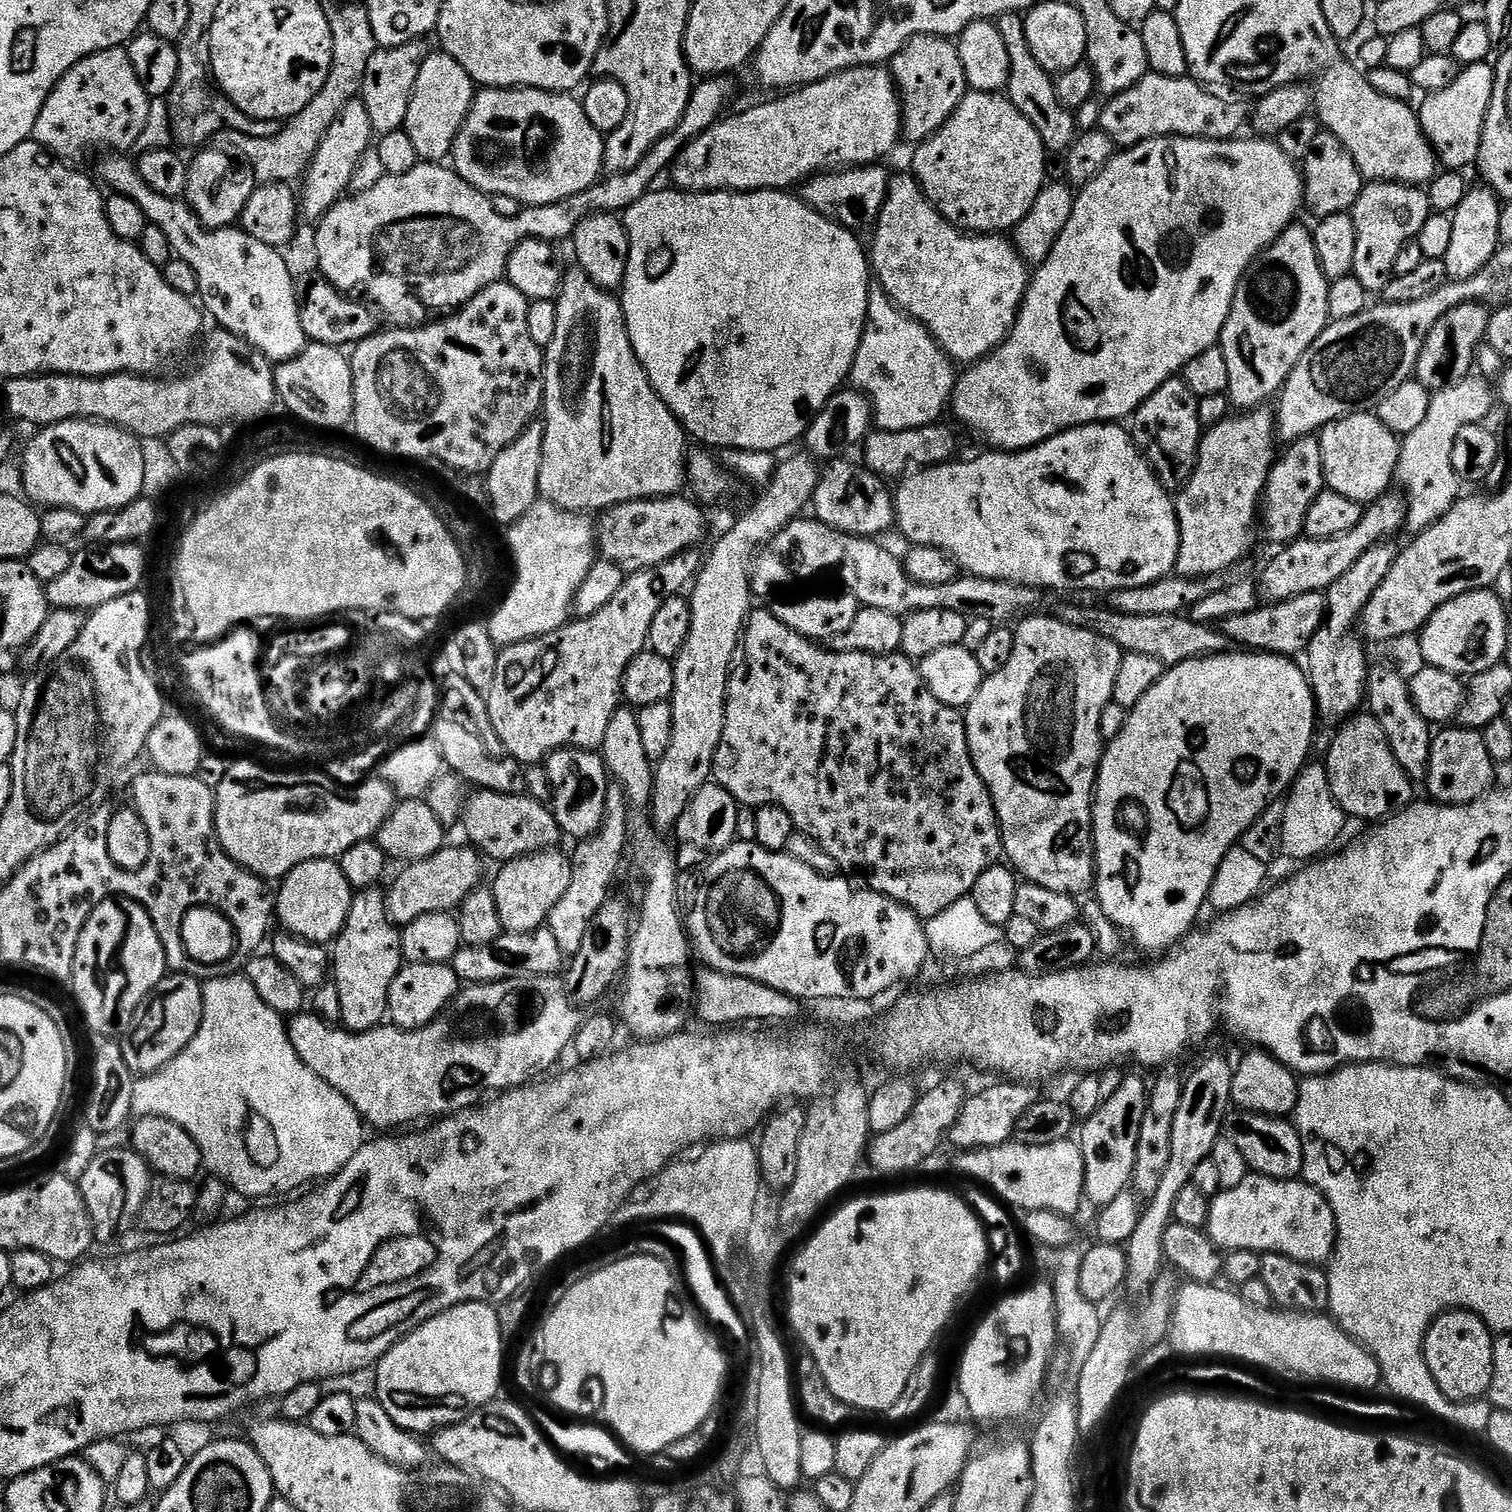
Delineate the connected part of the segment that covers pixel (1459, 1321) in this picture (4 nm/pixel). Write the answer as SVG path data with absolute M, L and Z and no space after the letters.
M1459 1310L1443 1312L1433 1320L1428 1327L1428 1336L1424 1339L1424 1357L1426 1366L1430 1366L1430 1374L1434 1374L1434 1382L1438 1382L1438 1390L1442 1390L1446 1398L1455 1401L1470 1401L1487 1397L1490 1378L1494 1370L1493 1339L1494 1333L1484 1325L1482 1318L1478 1318L1472 1312Z

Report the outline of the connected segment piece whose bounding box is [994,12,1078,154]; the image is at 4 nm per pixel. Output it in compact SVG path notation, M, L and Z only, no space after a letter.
M1007 12L995 17L994 23L998 34L1002 34L1002 42L1006 42L1006 54L1010 54L1010 78L1006 89L1008 100L1032 123L1034 130L1038 130L1049 153L1067 153L1068 147L1078 135L1076 118L1073 109L1058 102L1053 73L1046 71L1038 62L1038 58L1034 58L1030 42L1026 42L1024 16L1018 12Z

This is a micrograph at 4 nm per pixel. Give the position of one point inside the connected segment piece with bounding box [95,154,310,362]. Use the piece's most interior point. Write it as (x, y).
(247, 287)

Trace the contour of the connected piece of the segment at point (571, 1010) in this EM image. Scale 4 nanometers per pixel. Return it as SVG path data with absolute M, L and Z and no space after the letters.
M535 976L534 978L522 978L521 980L503 980L497 984L474 984L465 987L457 995L456 999L448 1005L443 1014L430 1021L424 1028L415 1030L395 1026L381 1026L379 1028L371 1028L365 1032L350 1032L343 1026L337 1026L335 1023L323 1020L321 1016L317 1016L315 1011L312 1010L299 1012L297 1016L291 1017L287 1021L287 1025L288 1037L294 1046L294 1050L298 1050L300 1060L306 1062L306 1066L310 1066L310 1070L314 1070L314 1074L318 1074L318 1078L322 1078L322 1082L334 1086L334 1090L338 1090L338 1094L342 1094L348 1099L354 1106L354 1110L358 1110L358 1114L365 1125L372 1127L373 1124L376 1128L384 1128L380 1130L400 1130L403 1129L400 1128L403 1124L416 1126L419 1125L416 1124L419 1120L425 1119L424 1121L427 1121L429 1118L450 1116L453 1112L465 1112L468 1108L477 1107L489 1094L507 1092L509 1088L523 1088L533 1078L539 1077L536 1076L539 1072L544 1072L547 1068L554 1067L559 1062L560 1055L567 1048L569 1051L573 1047L580 1029L581 1019L581 1009L572 1003L572 997L568 995L563 979L550 976Z

